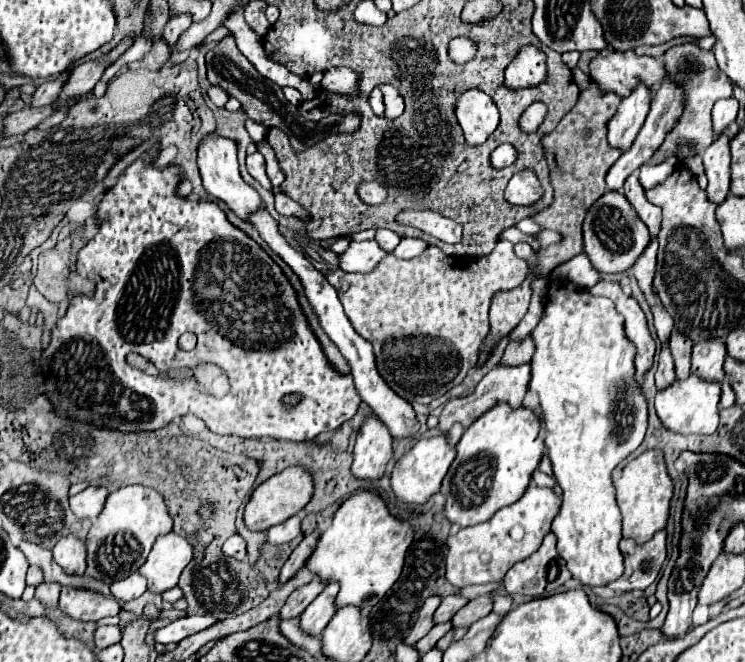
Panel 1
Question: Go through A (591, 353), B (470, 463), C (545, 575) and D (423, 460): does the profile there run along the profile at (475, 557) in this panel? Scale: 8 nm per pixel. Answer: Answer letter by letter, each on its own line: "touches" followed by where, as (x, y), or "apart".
A: touches (557, 512)
B: touches (496, 511)
C: touches (526, 557)
D: apart

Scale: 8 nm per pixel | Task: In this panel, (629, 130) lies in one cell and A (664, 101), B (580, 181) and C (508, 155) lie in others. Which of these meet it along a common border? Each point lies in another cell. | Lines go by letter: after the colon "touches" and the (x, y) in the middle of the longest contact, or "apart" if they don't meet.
A: touches (642, 125)
B: touches (607, 129)
C: apart

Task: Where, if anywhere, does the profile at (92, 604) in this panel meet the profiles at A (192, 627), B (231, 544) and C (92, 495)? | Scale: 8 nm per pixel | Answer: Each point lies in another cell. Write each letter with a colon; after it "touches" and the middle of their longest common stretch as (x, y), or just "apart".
A: apart
B: apart
C: apart

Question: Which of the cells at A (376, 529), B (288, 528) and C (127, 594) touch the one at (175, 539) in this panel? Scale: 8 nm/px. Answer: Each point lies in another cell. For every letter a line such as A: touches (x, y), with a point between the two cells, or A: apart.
A: apart
B: apart
C: touches (144, 578)

